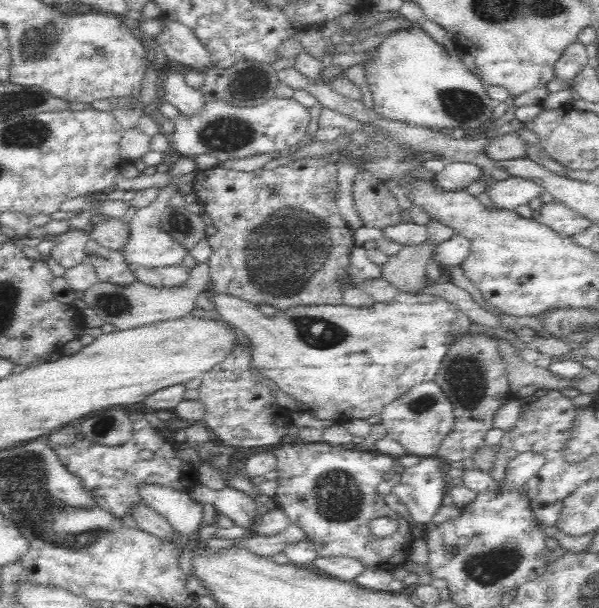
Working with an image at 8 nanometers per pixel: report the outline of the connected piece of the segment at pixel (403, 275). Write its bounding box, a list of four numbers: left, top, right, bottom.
[381,220,454,293]

